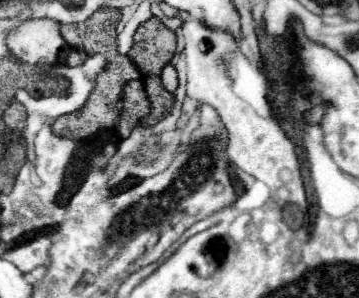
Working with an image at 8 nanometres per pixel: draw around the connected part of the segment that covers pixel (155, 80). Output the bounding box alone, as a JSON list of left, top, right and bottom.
[127,16,177,126]

